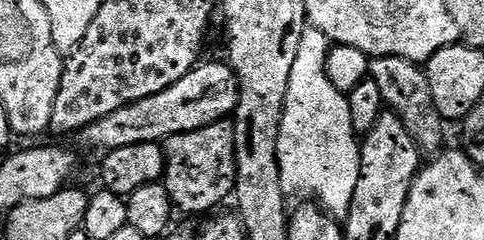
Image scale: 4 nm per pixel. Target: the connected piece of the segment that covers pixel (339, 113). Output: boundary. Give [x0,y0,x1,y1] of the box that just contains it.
[278,27,360,219]

